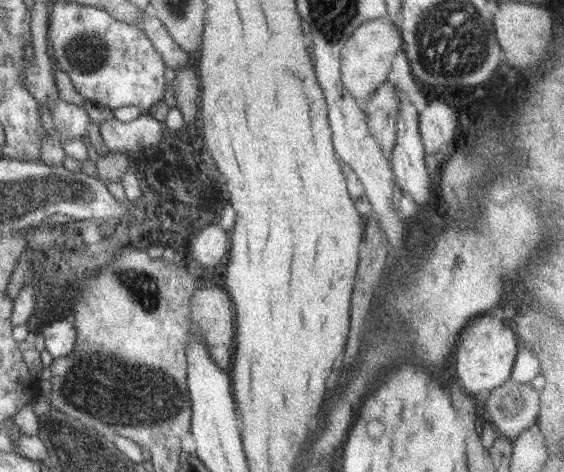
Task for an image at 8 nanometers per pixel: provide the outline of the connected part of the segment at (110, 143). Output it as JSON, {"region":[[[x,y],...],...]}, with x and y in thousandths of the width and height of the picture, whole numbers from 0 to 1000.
{"region":[[[252,239],[230,258],[216,258],[199,250],[174,265],[184,305],[195,324],[220,324],[229,318],[238,326],[268,305],[282,303],[287,288],[285,271],[289,269],[289,261],[264,239]]]}

